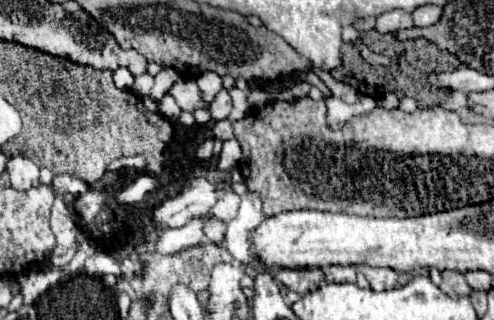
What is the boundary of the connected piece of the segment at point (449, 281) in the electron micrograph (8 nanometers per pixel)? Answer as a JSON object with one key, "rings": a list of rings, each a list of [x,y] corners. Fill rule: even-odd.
{"rings":[[[446,270],[446,272],[442,272],[442,286],[440,286],[440,290],[446,296],[450,296],[450,298],[462,298],[462,296],[468,296],[472,288],[466,284],[464,274]]]}

